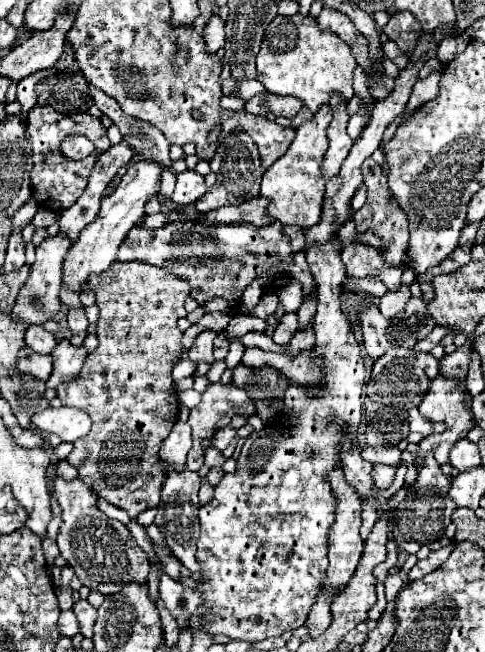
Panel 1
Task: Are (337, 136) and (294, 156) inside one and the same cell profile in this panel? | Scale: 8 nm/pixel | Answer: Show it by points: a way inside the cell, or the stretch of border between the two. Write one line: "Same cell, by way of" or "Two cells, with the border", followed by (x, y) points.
Two cells, with the border (326, 182), (321, 173), (321, 163), (324, 154), (327, 152), (326, 130), (327, 125), (330, 125), (331, 122), (331, 110)

